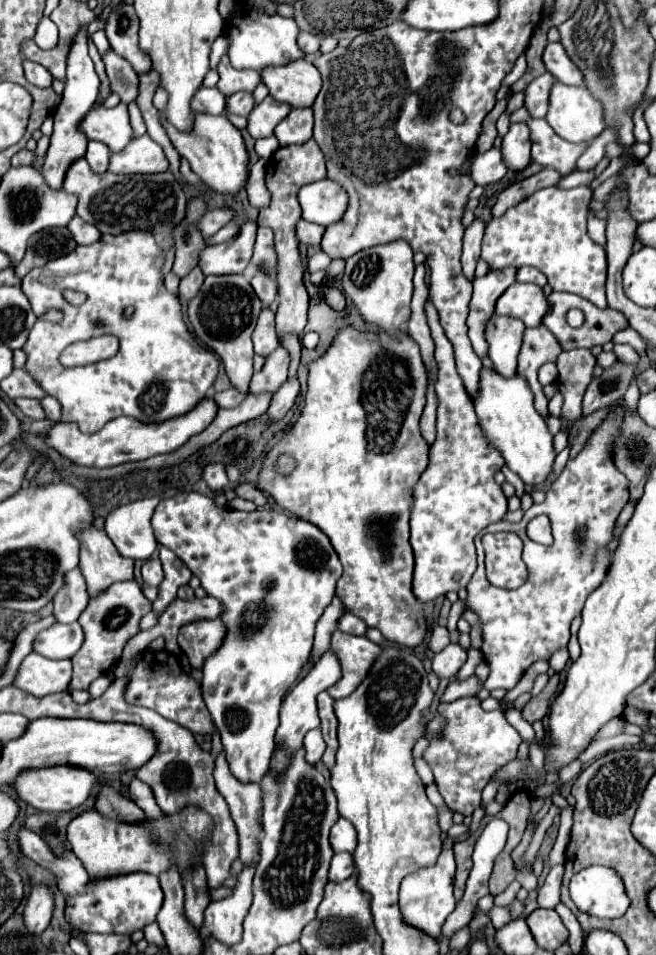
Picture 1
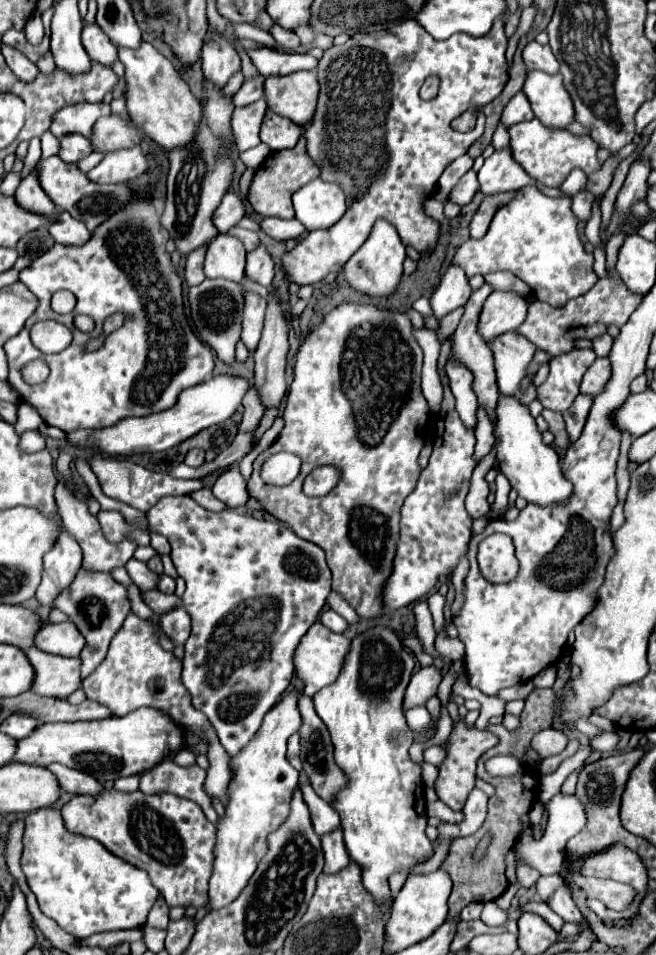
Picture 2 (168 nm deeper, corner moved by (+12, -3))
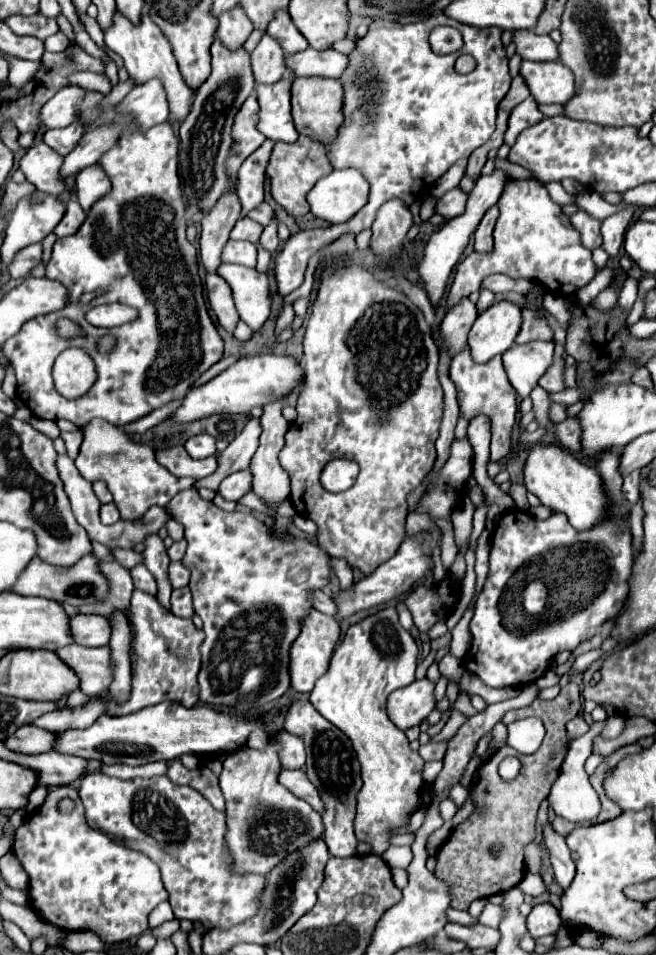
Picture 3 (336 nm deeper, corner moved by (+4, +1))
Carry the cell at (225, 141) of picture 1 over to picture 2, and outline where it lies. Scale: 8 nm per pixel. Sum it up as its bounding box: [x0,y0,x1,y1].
[118,42,202,150]

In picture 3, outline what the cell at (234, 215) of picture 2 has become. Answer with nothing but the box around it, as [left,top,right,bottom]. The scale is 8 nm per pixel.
[236,140,274,218]

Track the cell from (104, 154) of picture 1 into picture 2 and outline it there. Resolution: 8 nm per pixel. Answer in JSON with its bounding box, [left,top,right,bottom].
[58,134,92,162]

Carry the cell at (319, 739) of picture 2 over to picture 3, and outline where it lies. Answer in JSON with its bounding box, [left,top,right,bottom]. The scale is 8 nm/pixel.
[284,702,362,858]

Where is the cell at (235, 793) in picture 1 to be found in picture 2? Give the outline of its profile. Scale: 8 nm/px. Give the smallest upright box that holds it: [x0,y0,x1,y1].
[82,612,232,804]

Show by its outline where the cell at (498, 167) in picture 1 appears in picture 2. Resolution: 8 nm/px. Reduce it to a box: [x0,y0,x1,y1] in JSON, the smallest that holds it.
[448,170,478,206]

